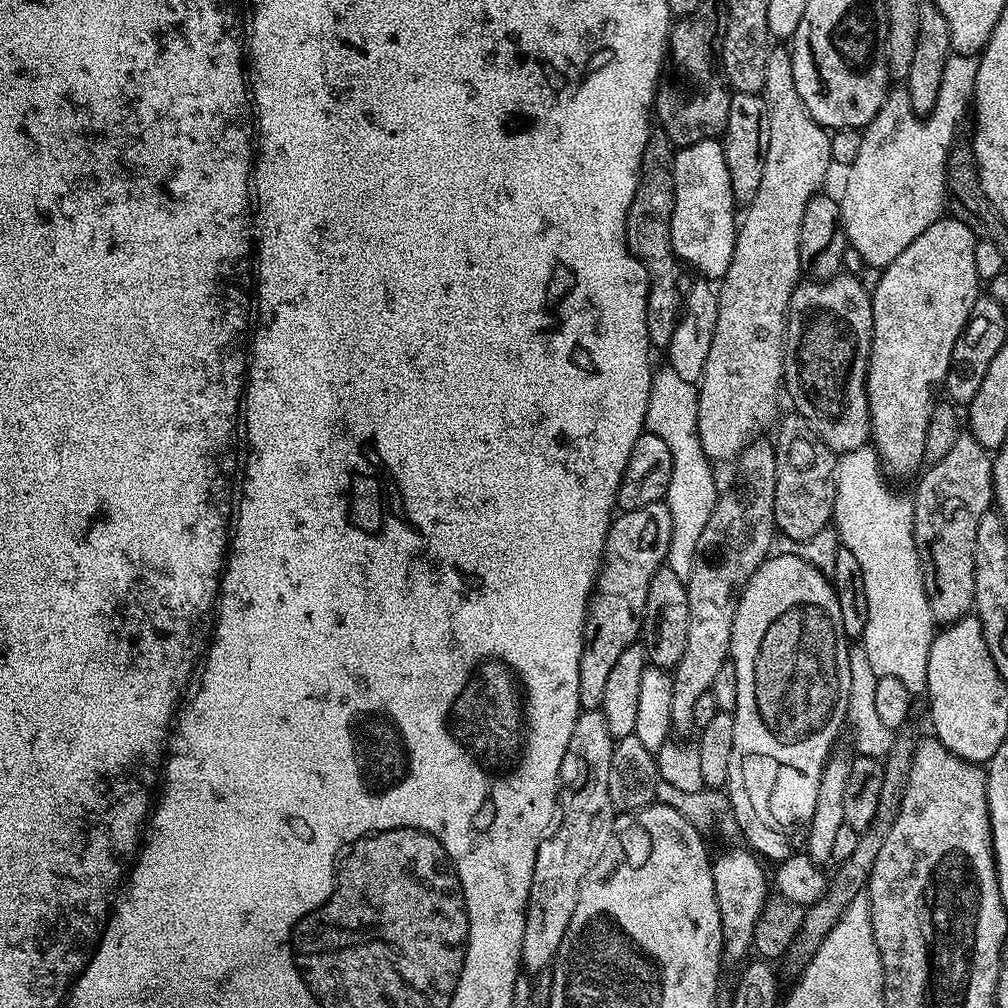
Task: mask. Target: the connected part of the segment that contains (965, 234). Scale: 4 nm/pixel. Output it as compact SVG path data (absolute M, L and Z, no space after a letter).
M955 218L935 220L879 273L880 281L876 289L871 289L872 356L868 360L871 439L874 444L876 440L876 448L889 469L892 467L900 472L912 472L925 463L926 425L930 423L932 405L938 400L936 391L941 391L950 366L950 354L954 354L954 346L970 318L977 296L982 292L982 282L974 266L976 241L970 226Z

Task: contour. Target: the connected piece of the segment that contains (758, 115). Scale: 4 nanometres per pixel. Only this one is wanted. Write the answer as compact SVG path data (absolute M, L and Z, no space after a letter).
M733 92L730 102L730 118L722 137L726 166L730 170L730 186L734 190L737 205L747 206L754 202L758 186L762 186L762 170L770 142L770 118L768 102L760 94Z

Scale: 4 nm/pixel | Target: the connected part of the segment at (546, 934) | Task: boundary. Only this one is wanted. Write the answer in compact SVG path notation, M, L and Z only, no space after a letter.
M581 711L574 722L574 734L570 734L570 746L560 771L563 784L558 793L558 823L538 846L538 858L534 862L526 934L520 955L525 973L543 972L555 960L558 946L562 946L562 938L566 934L566 926L570 926L574 906L578 906L582 878L590 874L594 862L602 858L606 842L610 842L612 823L618 815L612 807L609 793L613 747L614 737L610 734L610 726L603 712Z

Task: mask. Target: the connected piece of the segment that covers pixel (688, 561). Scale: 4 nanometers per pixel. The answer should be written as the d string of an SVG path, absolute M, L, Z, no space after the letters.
M667 366L661 367L652 378L650 402L644 419L647 431L658 434L672 455L672 477L668 487L666 503L672 515L672 541L668 547L666 566L678 574L678 580L687 583L694 570L694 558L698 552L698 538L718 499L716 476L712 473L713 461L702 450L698 434L698 398L700 393L696 384L685 382L681 376Z

